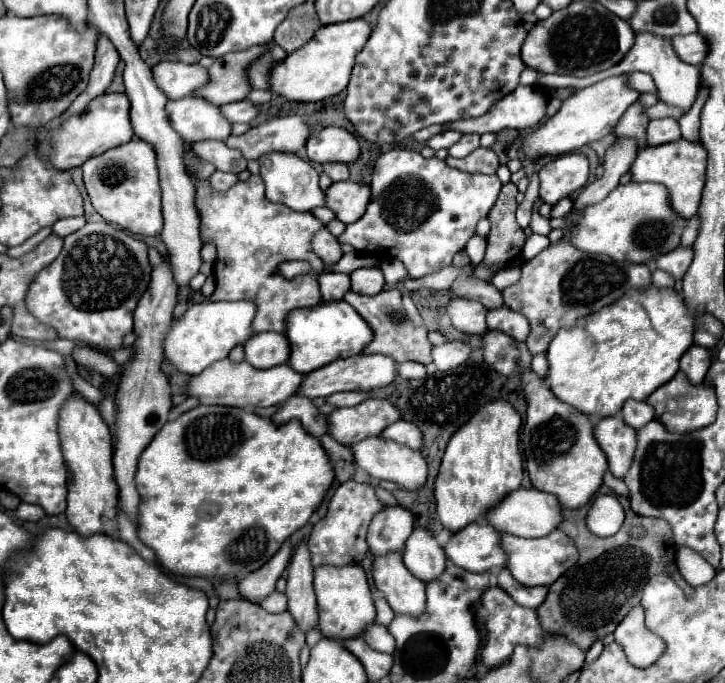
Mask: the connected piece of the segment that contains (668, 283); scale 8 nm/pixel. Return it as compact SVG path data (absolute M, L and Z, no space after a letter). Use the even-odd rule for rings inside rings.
M657 269L654 273L652 273L652 283L656 287L668 288L674 286L675 280L670 274Z

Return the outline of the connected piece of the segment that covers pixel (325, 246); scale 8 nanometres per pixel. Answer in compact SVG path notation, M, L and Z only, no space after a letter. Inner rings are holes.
M327 229L319 231L313 237L313 251L323 259L325 265L335 265L343 257L341 245L337 243L337 239Z

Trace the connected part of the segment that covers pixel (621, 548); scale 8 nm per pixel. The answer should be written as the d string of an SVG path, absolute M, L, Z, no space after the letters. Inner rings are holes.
M601 485L599 493L609 493L621 499L621 505L625 507L625 525L613 537L601 539L585 527L585 513L589 505L579 509L565 509L559 529L573 539L579 551L579 561L569 571L565 571L553 585L549 585L547 599L537 609L537 617L545 633L565 635L573 643L579 643L579 647L583 649L589 649L593 641L603 639L605 635L615 631L623 615L627 615L627 611L641 601L641 591L651 575L667 573L679 587L683 587L685 595L691 595L693 591L677 569L677 545L673 541L669 523L655 517L635 515L629 507L627 497L613 493L607 485ZM633 525L647 527L647 535L643 539L631 539L627 535L627 527Z

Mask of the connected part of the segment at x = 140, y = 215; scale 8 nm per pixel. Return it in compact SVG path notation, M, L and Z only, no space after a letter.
M129 141L89 159L83 165L83 179L95 211L109 223L117 223L135 235L159 235L163 231L157 153L151 143Z

